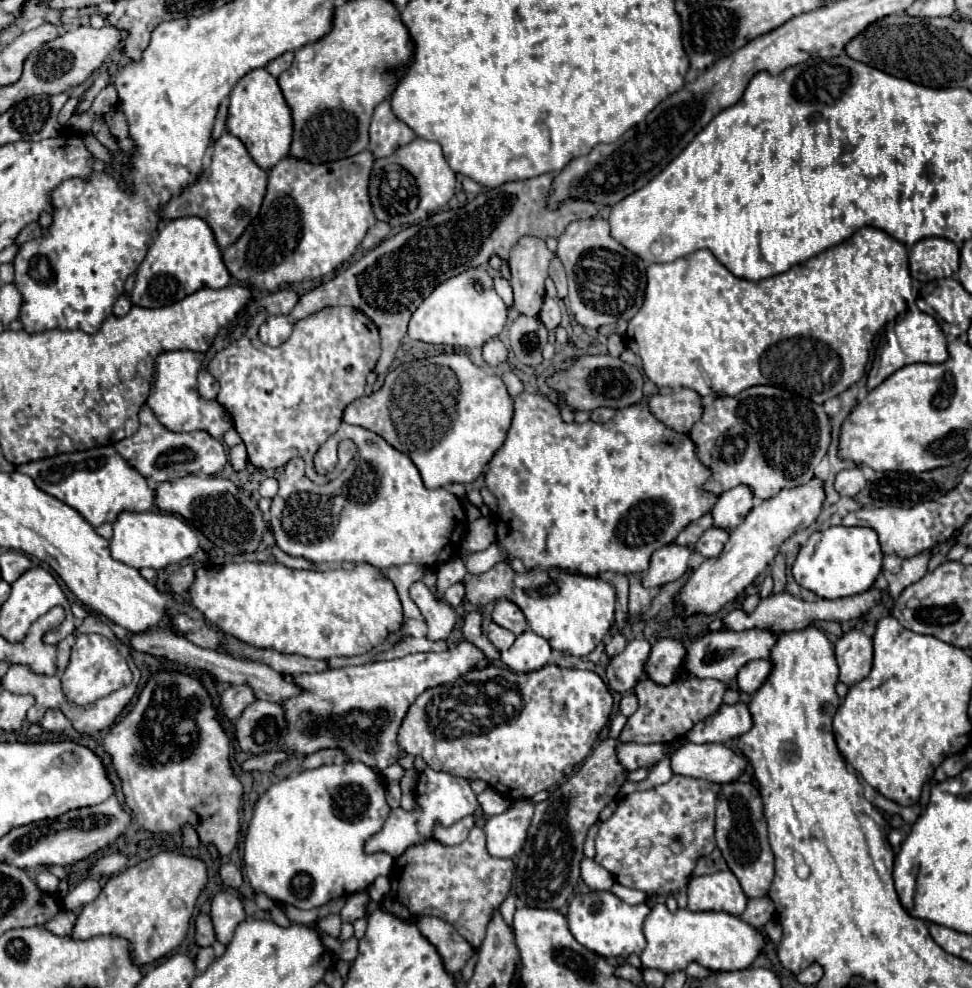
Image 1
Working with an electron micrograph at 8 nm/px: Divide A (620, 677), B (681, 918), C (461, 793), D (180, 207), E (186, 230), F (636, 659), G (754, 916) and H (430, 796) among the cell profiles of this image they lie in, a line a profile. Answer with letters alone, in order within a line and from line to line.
A F
B
C H
D
E
G

